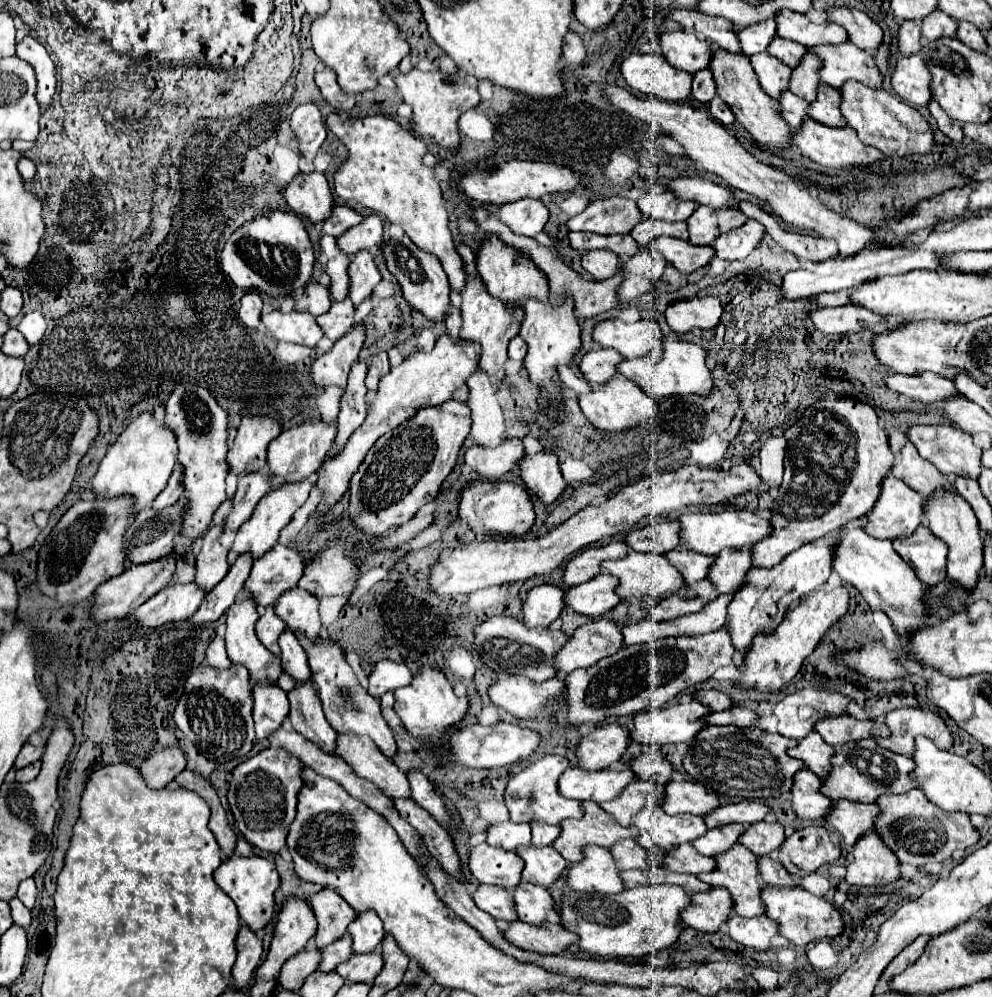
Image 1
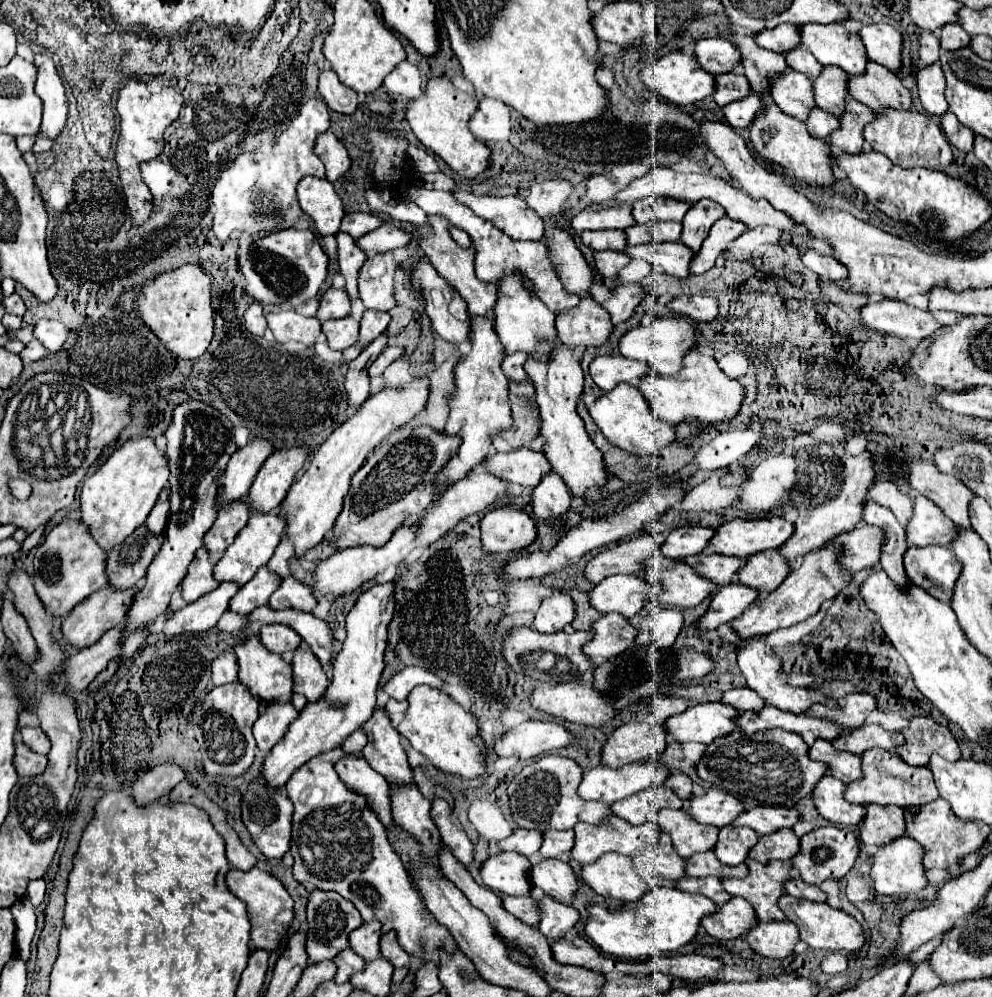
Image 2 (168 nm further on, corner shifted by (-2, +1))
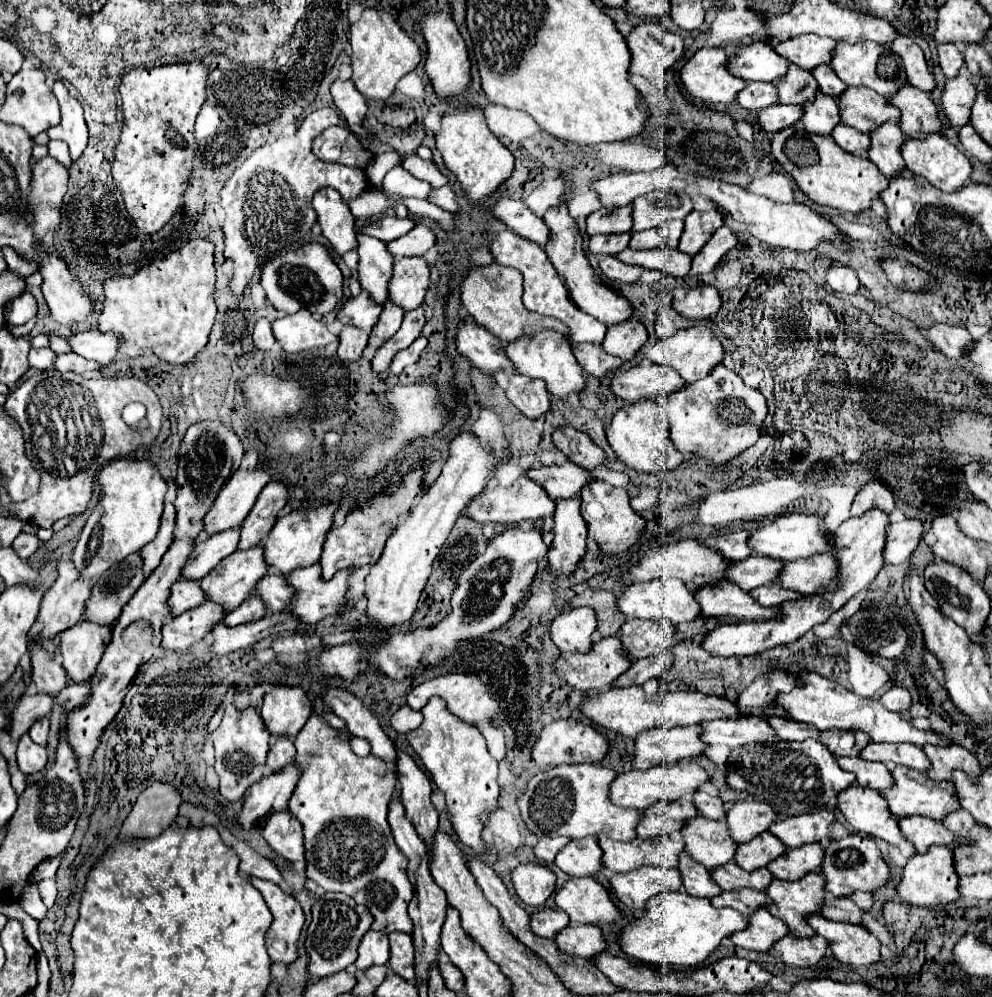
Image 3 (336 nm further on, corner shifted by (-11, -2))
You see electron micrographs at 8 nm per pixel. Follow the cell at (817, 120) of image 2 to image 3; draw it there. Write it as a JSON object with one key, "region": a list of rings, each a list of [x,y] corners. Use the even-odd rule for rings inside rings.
{"region":[[[837,125],[831,133],[831,137],[835,139],[835,143],[849,151],[849,153],[857,153],[861,157],[865,157],[865,149],[869,149],[869,135],[867,133],[861,133],[853,127],[847,127],[847,125]]]}

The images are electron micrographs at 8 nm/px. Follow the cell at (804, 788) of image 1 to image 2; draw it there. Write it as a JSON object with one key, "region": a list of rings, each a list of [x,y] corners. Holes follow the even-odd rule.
{"region":[[[826,774],[814,790],[814,802],[818,806],[818,812],[834,824],[858,826],[864,820],[864,806],[846,802],[844,792],[846,792],[844,782]]]}

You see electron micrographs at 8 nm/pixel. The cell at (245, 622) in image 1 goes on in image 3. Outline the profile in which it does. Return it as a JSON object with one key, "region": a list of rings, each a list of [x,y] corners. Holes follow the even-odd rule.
{"region":[[[275,683],[267,689],[261,705],[261,717],[273,735],[297,735],[311,713],[311,701],[299,685]]]}

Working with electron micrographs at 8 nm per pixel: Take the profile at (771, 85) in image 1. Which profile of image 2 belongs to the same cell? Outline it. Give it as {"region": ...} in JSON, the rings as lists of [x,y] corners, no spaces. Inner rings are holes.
{"region":[[[794,70],[786,72],[784,78],[780,76],[772,80],[772,100],[784,114],[802,122],[808,118],[808,110],[816,106],[816,100],[812,98],[812,82]]]}

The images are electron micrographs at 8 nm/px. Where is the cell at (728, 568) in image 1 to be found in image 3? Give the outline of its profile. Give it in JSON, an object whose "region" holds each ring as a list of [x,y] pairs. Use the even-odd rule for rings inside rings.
{"region":[[[817,553],[797,561],[787,561],[777,577],[777,585],[803,595],[813,595],[835,589],[835,571],[837,561],[833,553]]]}

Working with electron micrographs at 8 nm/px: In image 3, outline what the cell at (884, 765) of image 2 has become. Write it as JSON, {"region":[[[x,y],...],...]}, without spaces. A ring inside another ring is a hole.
{"region":[[[897,765],[891,771],[893,775],[893,787],[881,791],[881,795],[885,797],[889,811],[897,817],[909,817],[909,815],[923,815],[935,821],[941,821],[947,813],[959,809],[959,801],[957,801],[957,793],[953,789],[951,781],[933,781],[929,779],[925,773],[905,767],[905,765]]]}

